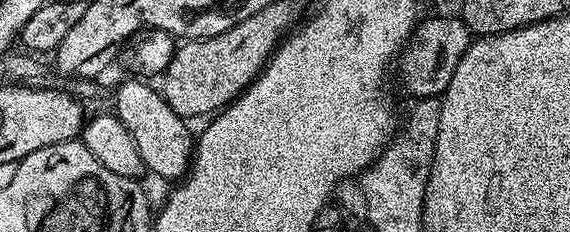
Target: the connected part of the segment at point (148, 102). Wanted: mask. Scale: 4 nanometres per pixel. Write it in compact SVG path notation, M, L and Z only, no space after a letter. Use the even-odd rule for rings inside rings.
M144 79L128 80L132 81L124 81L116 89L114 112L126 131L130 131L130 139L134 139L138 146L138 155L142 155L145 170L172 182L183 178L191 166L194 152L194 137L188 134L189 122L168 106L159 88L151 89L148 86L151 84Z

